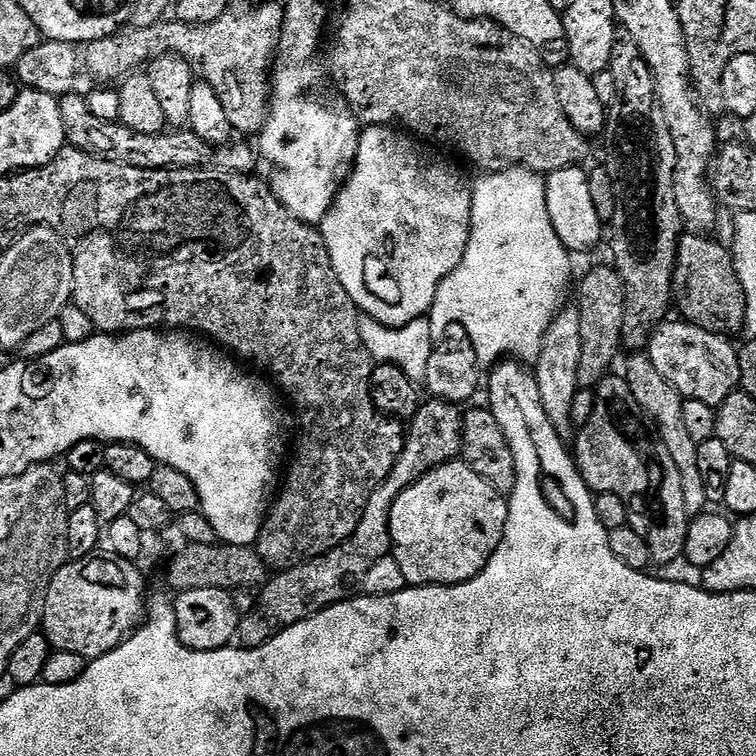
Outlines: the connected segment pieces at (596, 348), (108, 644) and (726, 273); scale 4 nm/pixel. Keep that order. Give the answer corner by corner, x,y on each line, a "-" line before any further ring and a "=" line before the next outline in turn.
615,267
592,268
580,284
581,361
577,382
581,389
595,389
613,371
616,351
621,351
624,334
624,284
=
103,554
95,555
89,560
73,559
63,564
52,575
42,596
42,608
44,604
42,631
48,637
49,645
58,652
78,654
88,662
114,651
120,643
141,627
146,616
144,576
136,569
137,565
131,560
118,560
=
683,233
679,239
673,274
673,299
687,323
707,332
734,336
745,329
748,307
731,251
701,233

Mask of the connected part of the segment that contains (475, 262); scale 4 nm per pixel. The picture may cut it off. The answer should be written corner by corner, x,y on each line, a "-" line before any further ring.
517,166
480,179
484,180
478,181
472,188
470,242
460,265
438,286
436,301
430,313
432,327
440,330
447,324
461,324
468,335
467,343
481,365
492,366
505,358
517,362
535,362
549,326
561,311
564,287
572,276
573,257
564,248
551,224
543,175

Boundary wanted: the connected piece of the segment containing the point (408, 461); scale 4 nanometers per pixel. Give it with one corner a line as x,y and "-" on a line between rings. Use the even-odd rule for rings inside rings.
428,398
417,407
411,420
412,425
409,423
406,428
404,449
400,451
390,474
377,486
374,494
370,494
368,505
364,507
354,534
349,540
318,558
299,564
297,568
276,572
259,589
261,592
256,605
252,609
249,607
240,617
238,640
243,647
260,648
282,630
349,599
363,585
366,570
370,570
370,566
374,566
378,558
391,553
390,510
398,494
418,482
418,478
422,478
427,472
452,463
461,455
464,447
464,418
457,405

